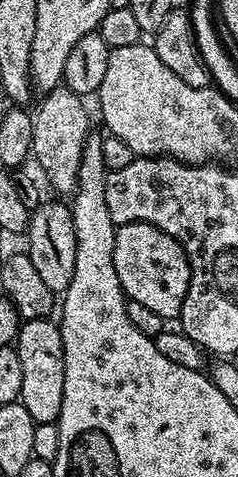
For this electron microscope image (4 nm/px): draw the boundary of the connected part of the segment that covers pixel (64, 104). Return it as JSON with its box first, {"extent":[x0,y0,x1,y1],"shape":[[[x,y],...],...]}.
{"extent":[33,87,89,194],"shape":[[[60,87],[42,94],[39,110],[33,113],[33,161],[43,168],[47,181],[59,193],[74,194],[81,151],[89,136],[87,130],[87,109],[83,106],[84,98],[72,89]]]}

